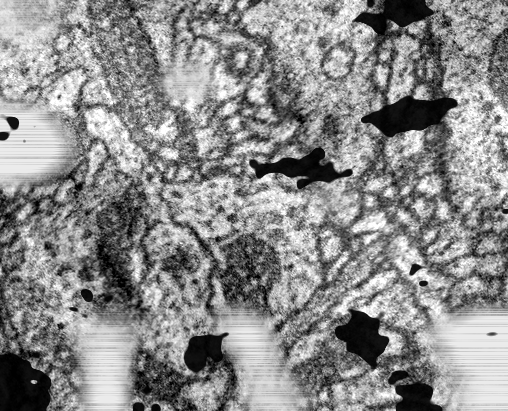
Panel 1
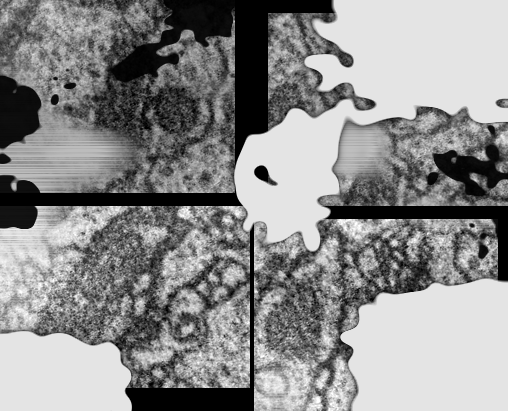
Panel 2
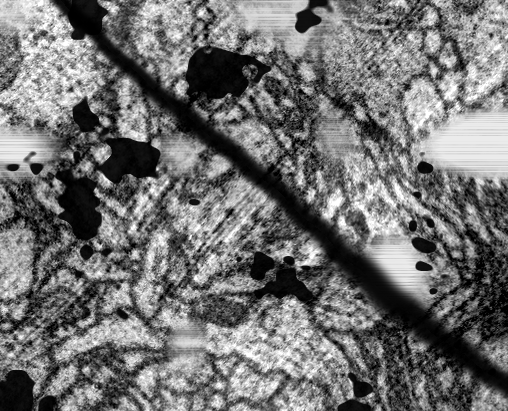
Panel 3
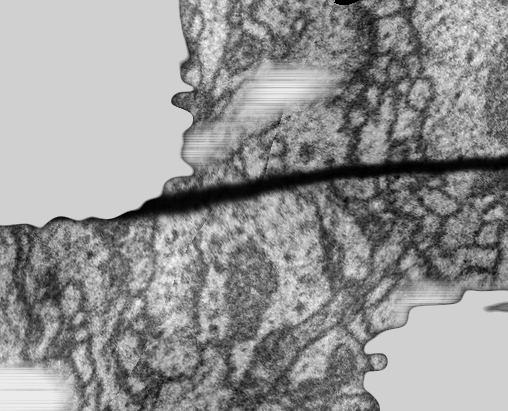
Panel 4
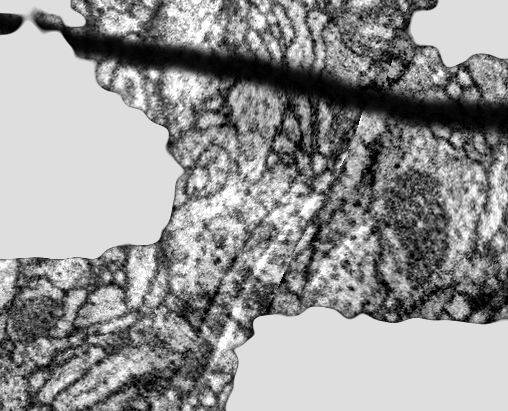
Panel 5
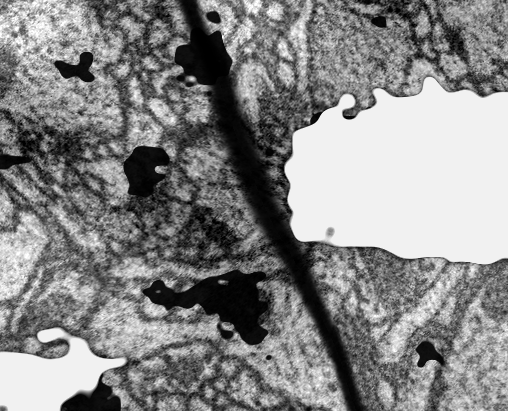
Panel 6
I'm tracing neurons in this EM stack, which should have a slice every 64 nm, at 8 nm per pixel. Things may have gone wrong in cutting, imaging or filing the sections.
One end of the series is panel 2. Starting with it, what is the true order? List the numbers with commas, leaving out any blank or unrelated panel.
2, 1, 4, 5, 3, 6

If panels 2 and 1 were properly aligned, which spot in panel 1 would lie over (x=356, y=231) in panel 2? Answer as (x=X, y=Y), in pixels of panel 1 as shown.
(x=363, y=222)

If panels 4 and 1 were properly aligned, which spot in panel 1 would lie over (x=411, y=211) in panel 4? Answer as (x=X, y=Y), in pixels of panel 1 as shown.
(x=418, y=213)

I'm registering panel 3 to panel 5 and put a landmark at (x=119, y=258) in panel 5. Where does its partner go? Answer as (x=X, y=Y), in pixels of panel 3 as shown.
(x=133, y=252)

